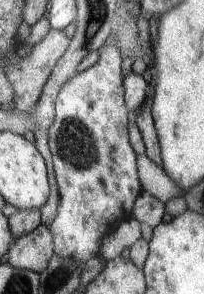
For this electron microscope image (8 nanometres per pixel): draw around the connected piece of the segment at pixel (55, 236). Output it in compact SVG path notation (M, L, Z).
M107 46L100 49L97 62L82 72L75 72L61 84L55 96L53 122L47 128L47 146L59 191L57 214L48 226L53 253L60 258L73 258L75 264L82 266L89 258L98 255L101 239L128 219L133 200L141 191L135 168L136 155L128 142L127 124L131 112L124 102L121 61L118 48Z

